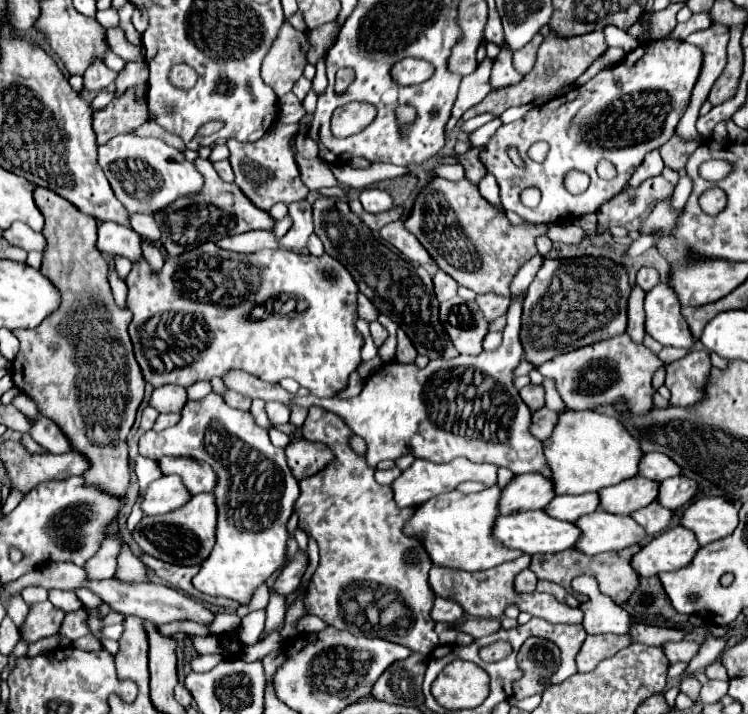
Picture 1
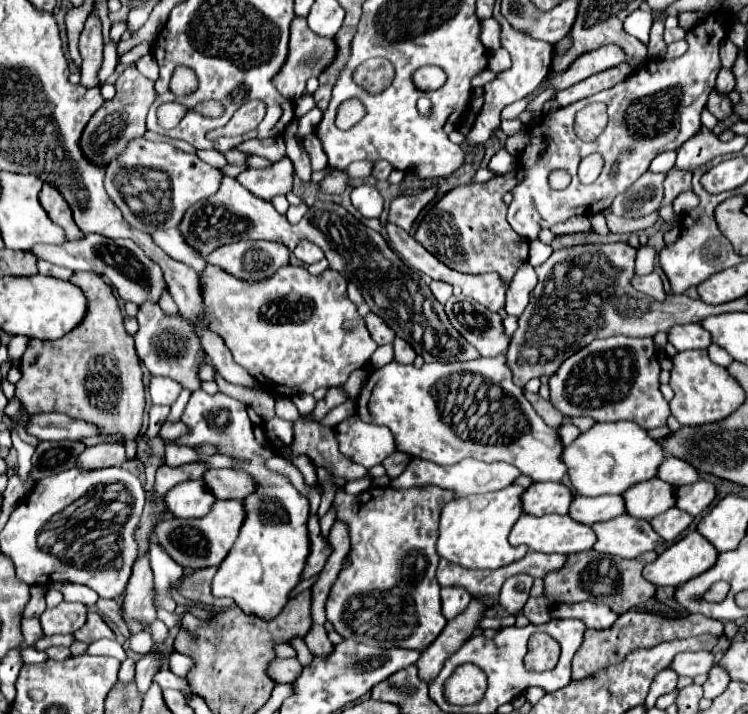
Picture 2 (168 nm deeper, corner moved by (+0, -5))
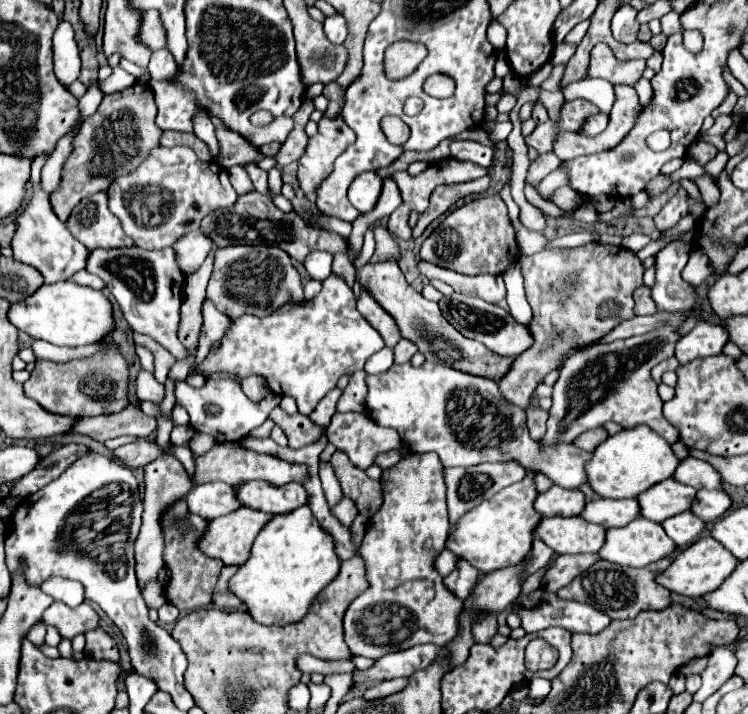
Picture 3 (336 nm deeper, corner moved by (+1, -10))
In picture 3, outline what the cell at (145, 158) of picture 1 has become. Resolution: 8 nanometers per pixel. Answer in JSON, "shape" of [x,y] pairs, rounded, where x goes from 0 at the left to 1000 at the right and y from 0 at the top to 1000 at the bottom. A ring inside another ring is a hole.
{"shape":[[[209,204],[198,221],[174,244],[155,249],[144,263],[144,294],[163,311],[166,325],[184,347],[225,347],[238,331],[265,322],[275,297],[305,291],[316,283],[305,241],[286,227],[270,227],[249,204]]]}

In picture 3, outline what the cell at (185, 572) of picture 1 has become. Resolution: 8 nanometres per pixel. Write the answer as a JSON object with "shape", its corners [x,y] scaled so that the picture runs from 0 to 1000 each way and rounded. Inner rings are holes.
{"shape":[[[299,793],[297,801],[294,801],[289,829],[283,832],[283,843],[294,854],[318,854],[318,852],[324,852],[324,843],[305,829],[305,812],[316,798],[318,798],[318,793]]]}

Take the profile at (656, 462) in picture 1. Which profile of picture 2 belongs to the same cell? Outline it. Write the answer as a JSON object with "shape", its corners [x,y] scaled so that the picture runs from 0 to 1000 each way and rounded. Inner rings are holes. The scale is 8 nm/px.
{"shape":[[[889,640],[886,651],[881,654],[878,668],[884,668],[886,674],[892,674],[902,682],[910,682],[910,679],[921,679],[921,676],[934,674],[934,660],[929,660],[929,654],[924,654],[921,648],[913,648],[913,643]]]}

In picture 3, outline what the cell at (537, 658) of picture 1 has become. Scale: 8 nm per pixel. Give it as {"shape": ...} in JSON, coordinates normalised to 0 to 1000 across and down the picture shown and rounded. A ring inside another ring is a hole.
{"shape":[[[714,894],[703,905],[703,936],[711,941],[735,938],[746,924],[746,910],[725,894]]]}

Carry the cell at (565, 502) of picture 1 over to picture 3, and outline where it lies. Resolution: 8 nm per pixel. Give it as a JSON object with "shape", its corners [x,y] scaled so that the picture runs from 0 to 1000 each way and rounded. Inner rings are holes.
{"shape":[[[794,700],[786,703],[778,714],[781,728],[818,728],[818,731],[802,731],[807,739],[818,737],[837,737],[856,720],[856,709],[850,700]]]}

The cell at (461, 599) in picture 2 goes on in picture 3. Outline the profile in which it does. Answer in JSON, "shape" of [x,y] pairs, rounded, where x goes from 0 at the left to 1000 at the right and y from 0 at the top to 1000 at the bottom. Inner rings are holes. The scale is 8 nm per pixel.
{"shape":[[[612,784],[612,801],[604,801],[599,810],[594,810],[596,824],[615,840],[623,840],[631,829],[631,824],[639,815],[642,801],[623,790],[623,784]]]}

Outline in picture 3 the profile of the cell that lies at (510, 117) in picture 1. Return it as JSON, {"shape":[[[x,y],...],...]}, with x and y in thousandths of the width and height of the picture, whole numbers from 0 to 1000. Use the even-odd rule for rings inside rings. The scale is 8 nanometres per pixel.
{"shape":[[[775,112],[775,115],[765,115],[765,118],[754,120],[754,123],[749,123],[749,129],[754,132],[757,140],[781,137],[781,140],[797,146],[807,157],[816,157],[818,143],[821,143],[818,118],[810,115],[810,112]]]}

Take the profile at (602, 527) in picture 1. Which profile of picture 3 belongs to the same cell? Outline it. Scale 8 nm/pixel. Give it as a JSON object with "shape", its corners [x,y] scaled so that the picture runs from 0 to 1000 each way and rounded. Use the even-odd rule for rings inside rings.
{"shape":[[[853,723],[840,737],[813,739],[810,762],[802,768],[802,782],[832,793],[864,793],[890,782],[904,762],[890,751],[880,731]]]}

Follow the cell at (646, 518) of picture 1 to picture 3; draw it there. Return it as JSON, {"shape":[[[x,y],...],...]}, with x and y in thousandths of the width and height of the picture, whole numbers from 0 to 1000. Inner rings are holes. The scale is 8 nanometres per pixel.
{"shape":[[[912,717],[906,723],[888,728],[885,739],[904,759],[906,768],[914,768],[917,762],[922,762],[933,754],[936,742],[941,739],[941,731],[933,723],[928,723],[925,717]]]}

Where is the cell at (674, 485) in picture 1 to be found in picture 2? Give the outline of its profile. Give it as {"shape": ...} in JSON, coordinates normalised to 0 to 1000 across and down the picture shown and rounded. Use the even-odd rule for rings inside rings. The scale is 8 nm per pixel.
{"shape":[[[932,674],[924,679],[908,682],[905,710],[924,721],[934,721],[951,707],[953,699],[956,699],[956,679],[948,674]]]}

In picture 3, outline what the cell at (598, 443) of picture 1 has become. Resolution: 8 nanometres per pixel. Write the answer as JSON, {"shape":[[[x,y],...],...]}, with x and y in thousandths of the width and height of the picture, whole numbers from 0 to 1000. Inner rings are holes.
{"shape":[[[848,597],[813,611],[783,647],[786,681],[805,697],[850,697],[869,681],[890,672],[906,653],[896,622],[866,597]]]}

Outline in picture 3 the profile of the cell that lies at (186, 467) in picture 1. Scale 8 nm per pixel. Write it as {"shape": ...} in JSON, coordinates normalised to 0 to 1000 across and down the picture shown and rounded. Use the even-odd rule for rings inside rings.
{"shape":[[[356,672],[324,675],[316,683],[316,697],[321,706],[358,720],[382,720],[393,711],[409,706],[409,686],[398,675],[385,675],[380,681],[361,678]]]}

